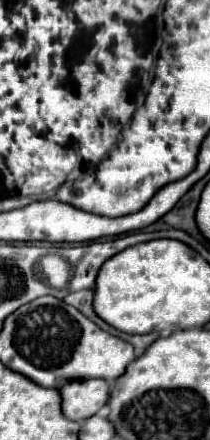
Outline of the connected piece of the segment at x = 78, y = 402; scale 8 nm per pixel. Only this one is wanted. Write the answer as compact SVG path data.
M84 380L84 382L68 382L62 390L62 412L70 420L86 420L94 416L110 398L108 382Z

